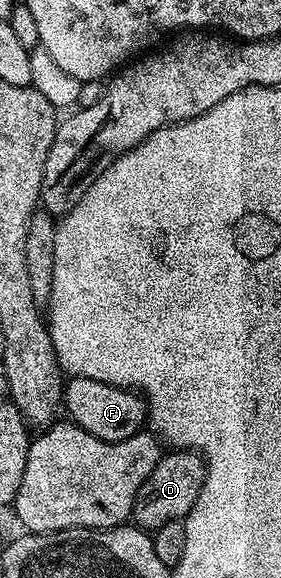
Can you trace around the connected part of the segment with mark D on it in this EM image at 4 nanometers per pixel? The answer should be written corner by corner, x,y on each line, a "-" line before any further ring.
172,449
161,454
158,465
154,465
154,473
150,473
150,477
146,477
146,481
138,489
132,506
131,522
153,533
167,522
187,519
190,509
194,509
194,501
198,501
198,493
202,493
202,485
205,481
204,461
197,452

